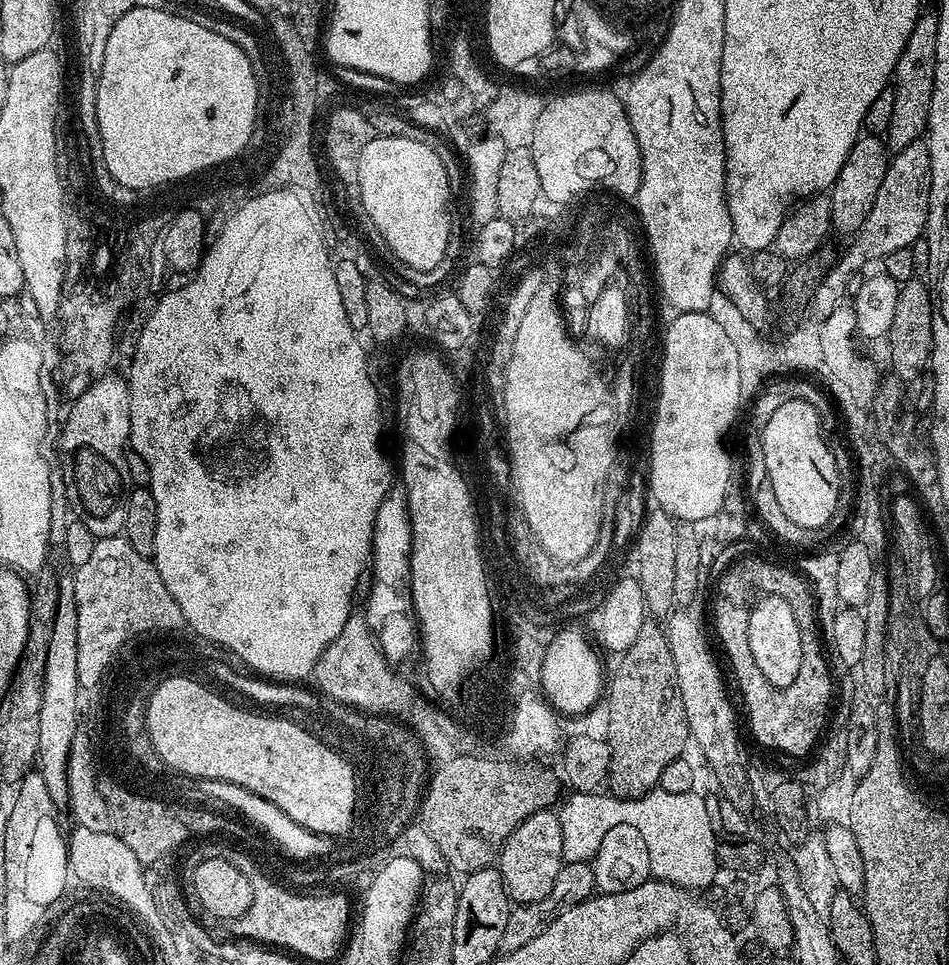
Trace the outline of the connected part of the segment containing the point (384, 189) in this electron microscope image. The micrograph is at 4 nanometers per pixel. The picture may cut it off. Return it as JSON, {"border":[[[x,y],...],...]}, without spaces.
{"border":[[[402,137],[399,140],[376,140],[374,143],[368,144],[367,150],[364,151],[364,160],[360,160],[358,170],[360,171],[360,184],[364,184],[364,204],[368,204],[368,213],[372,212],[372,220],[376,220],[376,224],[379,224],[380,228],[384,228],[384,236],[388,236],[388,241],[396,250],[395,259],[408,268],[420,271],[430,271],[440,266],[449,255],[448,239],[452,236],[452,220],[448,217],[448,172],[444,169],[439,154],[424,140]]]}

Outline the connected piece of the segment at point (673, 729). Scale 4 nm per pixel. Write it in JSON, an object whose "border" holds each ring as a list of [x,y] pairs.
{"border":[[[645,622],[642,630],[638,630],[634,646],[630,646],[619,657],[617,674],[606,684],[606,700],[608,698],[606,739],[612,751],[607,787],[614,796],[639,798],[653,791],[660,783],[662,770],[666,770],[670,762],[681,759],[685,755],[684,747],[690,744],[686,711],[682,706],[674,657],[668,645],[665,629],[659,623],[656,624]]]}

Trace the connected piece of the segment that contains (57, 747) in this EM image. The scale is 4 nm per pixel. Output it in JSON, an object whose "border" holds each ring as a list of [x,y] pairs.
{"border":[[[70,580],[61,583],[59,602],[56,607],[54,626],[51,627],[50,644],[47,646],[45,690],[40,712],[37,767],[50,793],[55,807],[62,808],[69,798],[69,754],[73,745],[78,720],[77,708],[77,602]]]}

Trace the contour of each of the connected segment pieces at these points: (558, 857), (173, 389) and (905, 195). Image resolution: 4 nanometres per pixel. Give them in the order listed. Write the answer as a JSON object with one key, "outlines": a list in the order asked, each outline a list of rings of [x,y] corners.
{"outlines":[[[[552,810],[530,814],[530,818],[523,820],[512,831],[498,857],[498,867],[508,891],[508,899],[513,905],[519,906],[546,898],[546,894],[550,894],[550,889],[554,886],[554,878],[558,878],[558,870],[562,870],[565,862],[559,815]]],[[[292,192],[292,210],[243,210],[236,219],[227,226],[227,232],[220,238],[220,243],[208,256],[204,264],[204,270],[199,280],[192,284],[191,288],[184,292],[168,296],[156,312],[155,319],[148,324],[140,344],[139,356],[136,358],[135,372],[133,373],[133,415],[130,422],[130,448],[145,460],[150,470],[150,487],[154,494],[154,502],[158,506],[158,530],[154,534],[154,561],[158,574],[162,574],[162,582],[166,582],[166,590],[174,594],[174,602],[182,610],[182,614],[189,622],[194,632],[201,638],[211,636],[220,643],[228,644],[228,650],[233,657],[240,659],[242,663],[249,664],[253,673],[264,678],[271,678],[277,682],[295,682],[311,677],[316,670],[318,658],[342,634],[342,626],[346,626],[348,617],[353,615],[354,608],[354,586],[358,574],[362,574],[369,567],[372,558],[372,535],[374,534],[374,522],[378,514],[378,506],[382,506],[382,498],[386,498],[388,491],[394,483],[394,468],[388,465],[384,452],[380,449],[380,396],[376,393],[376,384],[368,373],[368,360],[364,357],[364,348],[360,345],[358,329],[350,326],[346,319],[346,310],[342,306],[342,297],[338,295],[338,282],[334,282],[334,273],[330,265],[325,261],[324,248],[320,248],[320,236],[316,236],[316,220],[312,220],[312,200],[310,196],[296,196]]],[[[919,140],[899,149],[889,161],[886,176],[879,186],[878,195],[871,206],[866,222],[853,235],[852,243],[839,253],[832,267],[825,272],[818,286],[808,297],[805,306],[807,320],[812,324],[827,321],[846,299],[846,292],[856,274],[868,263],[883,259],[896,250],[909,248],[916,239],[923,237],[929,214],[930,156],[927,143]]]]}

